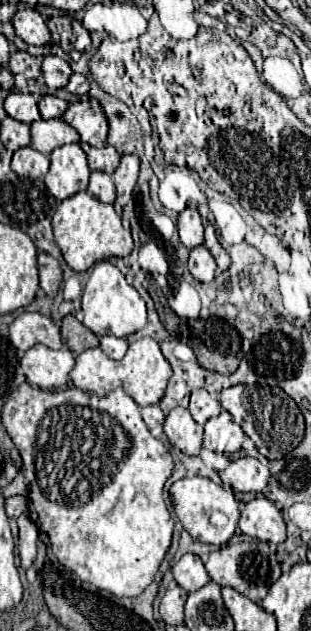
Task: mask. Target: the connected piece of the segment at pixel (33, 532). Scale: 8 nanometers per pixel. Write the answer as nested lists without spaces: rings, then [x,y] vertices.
[[[27,512],[17,518],[17,524],[19,524],[19,544],[17,544],[17,548],[19,548],[19,556],[21,556],[21,566],[27,570],[35,562],[35,556],[37,556],[39,530],[31,522]]]

